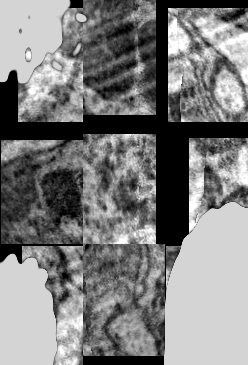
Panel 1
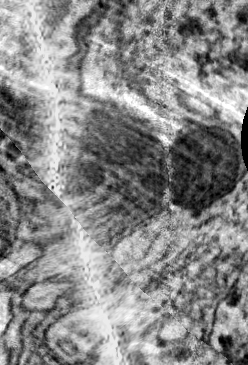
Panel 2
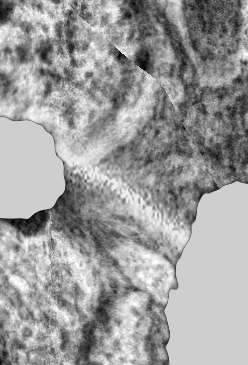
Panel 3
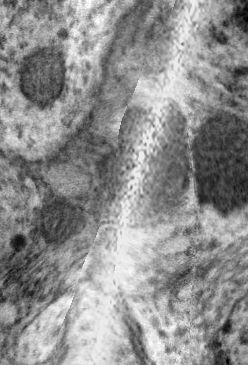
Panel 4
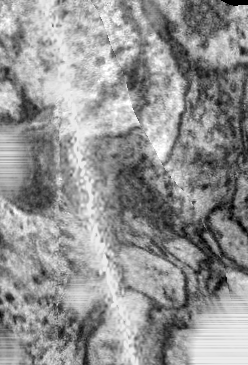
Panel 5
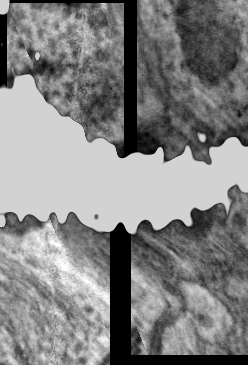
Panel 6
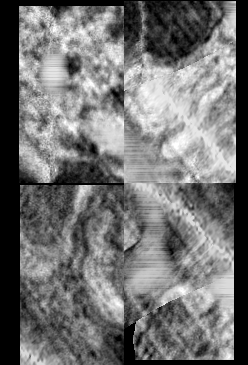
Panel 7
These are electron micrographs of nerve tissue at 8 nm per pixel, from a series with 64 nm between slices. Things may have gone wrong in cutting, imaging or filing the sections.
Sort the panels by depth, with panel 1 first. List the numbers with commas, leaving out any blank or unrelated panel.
1, 5, 3, 7, 2, 6, 4

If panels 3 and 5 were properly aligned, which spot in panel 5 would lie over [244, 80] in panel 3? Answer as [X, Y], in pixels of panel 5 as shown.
[239, 85]

